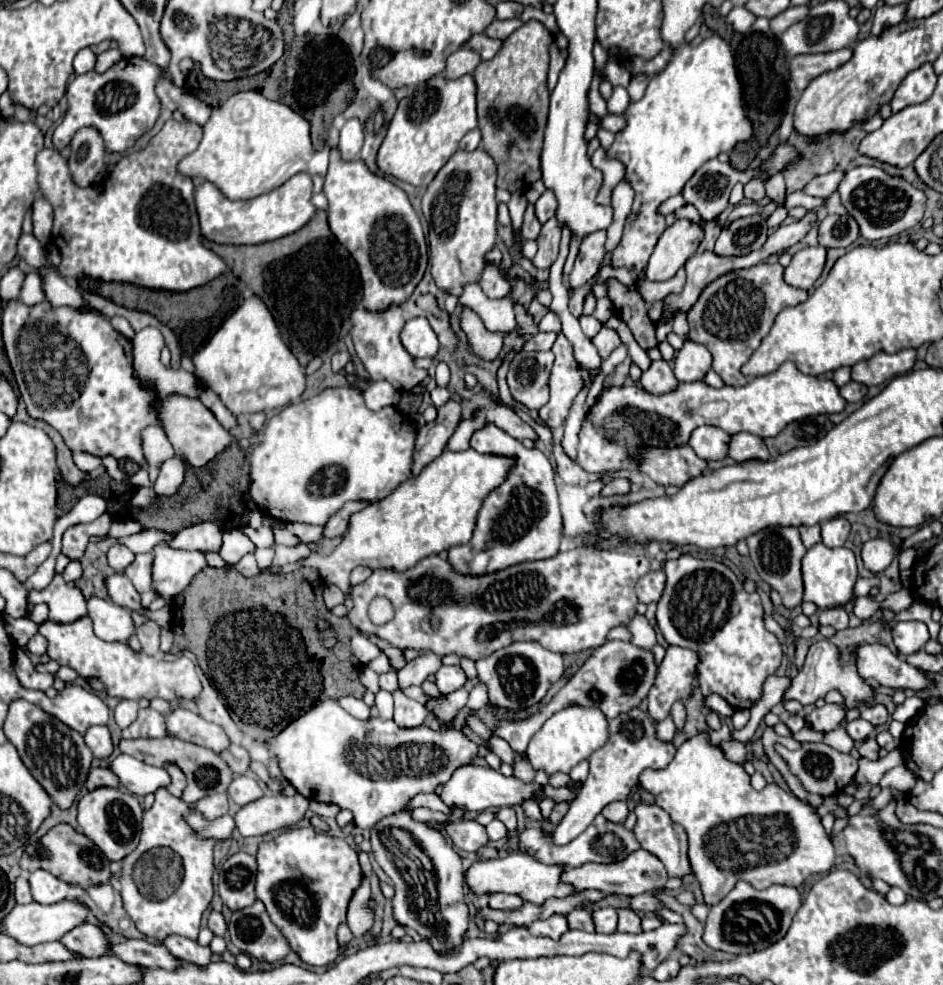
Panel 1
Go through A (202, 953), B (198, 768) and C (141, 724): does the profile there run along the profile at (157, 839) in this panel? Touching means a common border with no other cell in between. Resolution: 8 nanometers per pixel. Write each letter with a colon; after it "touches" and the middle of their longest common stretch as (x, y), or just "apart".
A: touches (179, 935)
B: touches (201, 798)
C: apart

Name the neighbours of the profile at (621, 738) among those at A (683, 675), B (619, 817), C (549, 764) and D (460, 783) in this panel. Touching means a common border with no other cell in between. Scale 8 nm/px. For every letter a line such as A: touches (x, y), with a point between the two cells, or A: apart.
A: touches (651, 717)
B: touches (611, 802)
C: touches (604, 743)
D: touches (577, 794)

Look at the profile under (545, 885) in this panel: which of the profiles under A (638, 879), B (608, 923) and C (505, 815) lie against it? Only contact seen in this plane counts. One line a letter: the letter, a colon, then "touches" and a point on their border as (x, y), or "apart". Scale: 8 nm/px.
A: touches (567, 882)
B: apart
C: apart

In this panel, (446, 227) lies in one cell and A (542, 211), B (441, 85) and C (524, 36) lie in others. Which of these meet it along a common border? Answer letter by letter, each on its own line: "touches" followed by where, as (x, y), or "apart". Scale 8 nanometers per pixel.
A: apart
B: touches (439, 170)
C: touches (494, 162)

